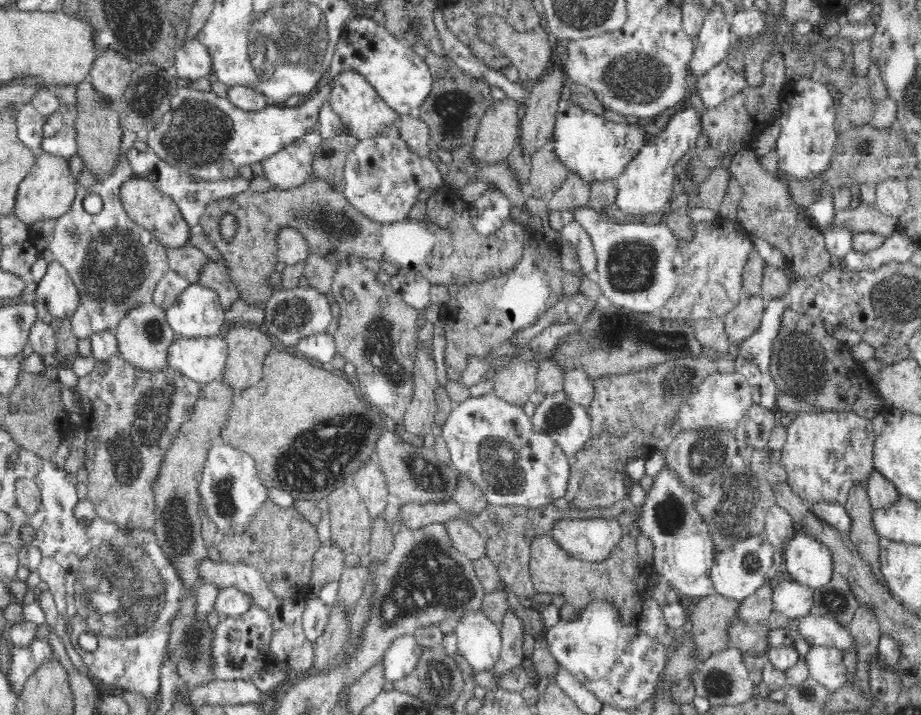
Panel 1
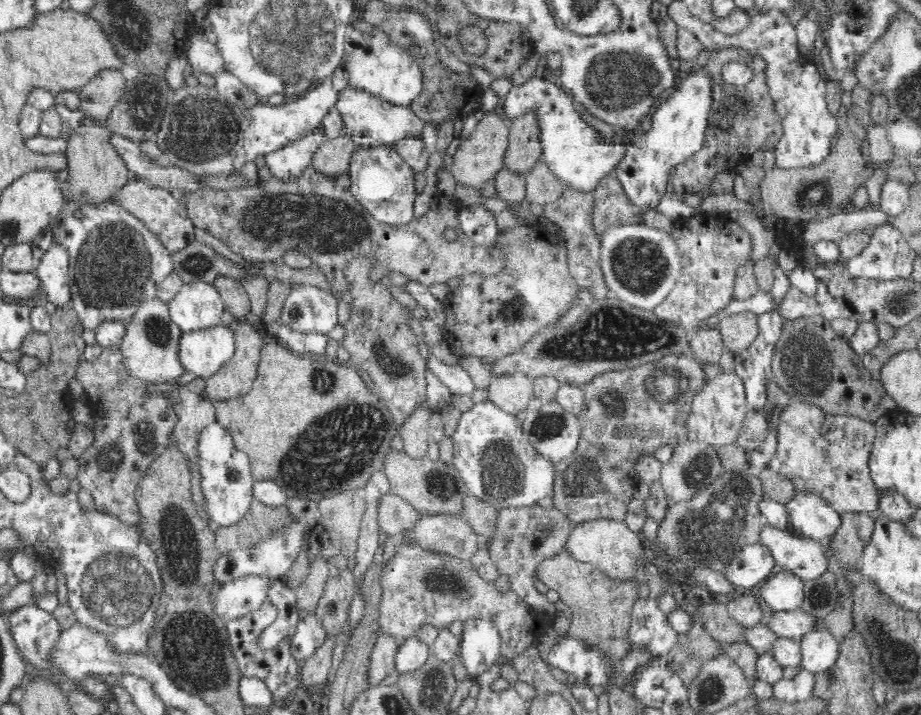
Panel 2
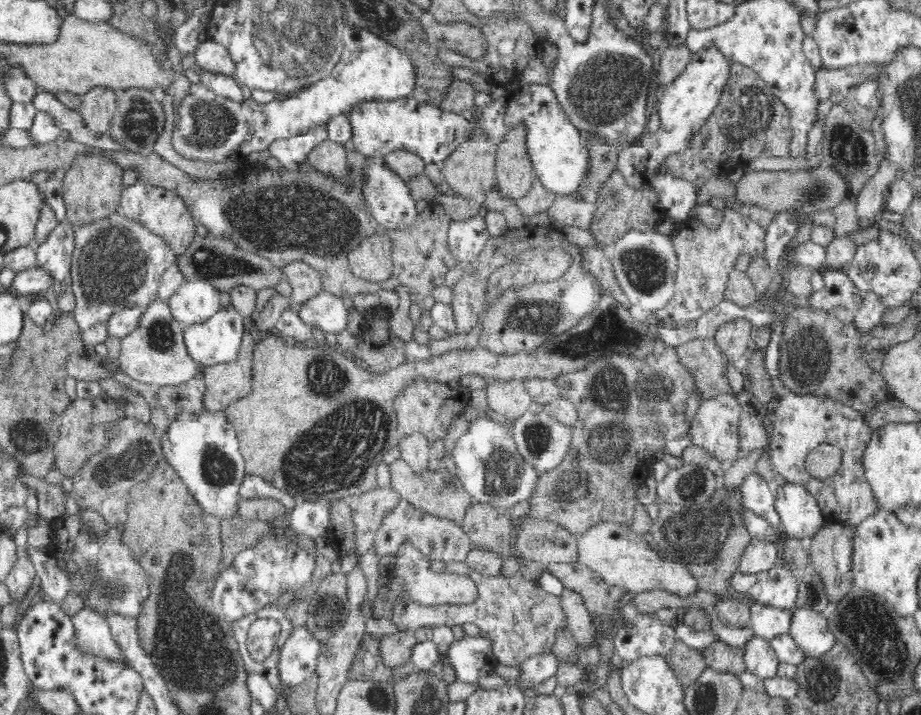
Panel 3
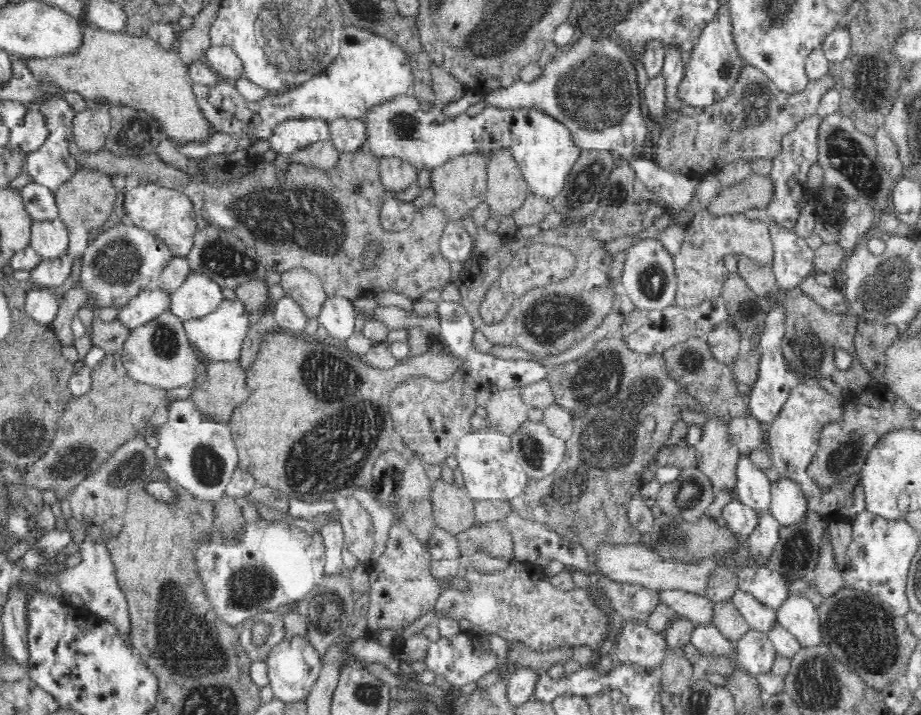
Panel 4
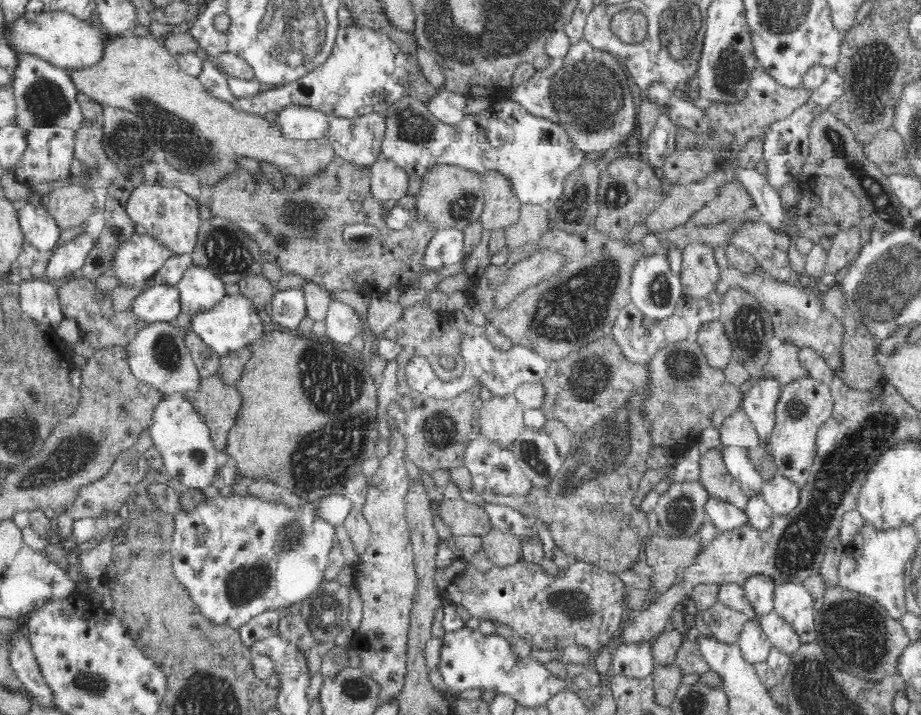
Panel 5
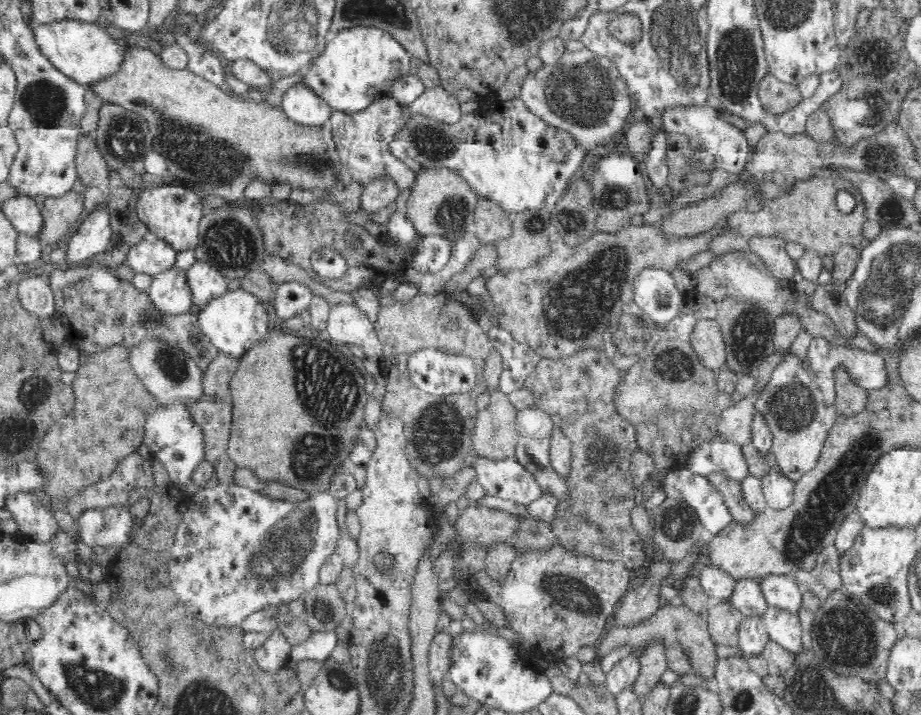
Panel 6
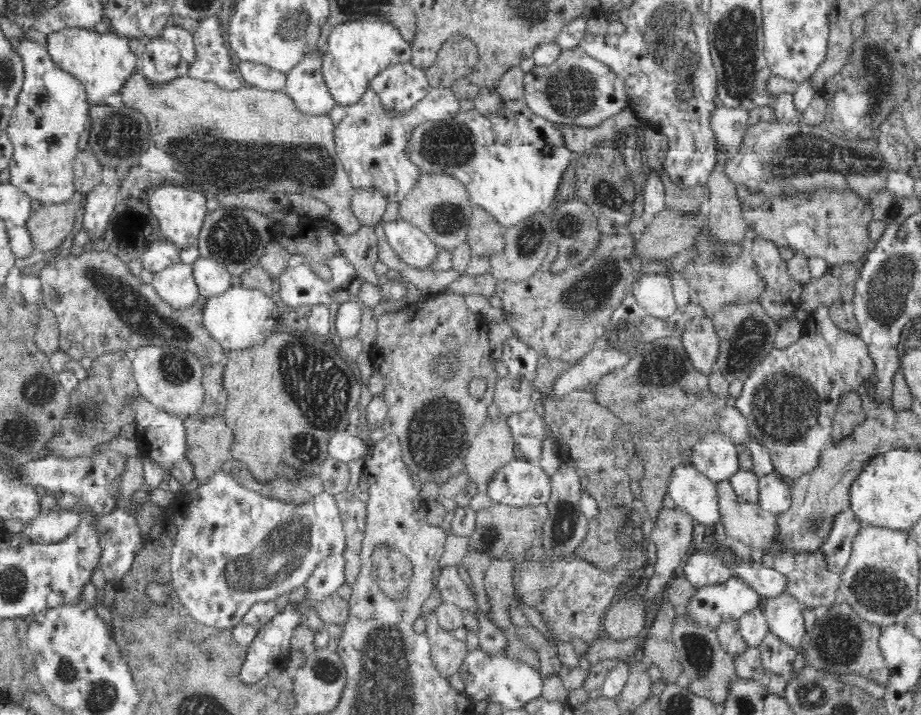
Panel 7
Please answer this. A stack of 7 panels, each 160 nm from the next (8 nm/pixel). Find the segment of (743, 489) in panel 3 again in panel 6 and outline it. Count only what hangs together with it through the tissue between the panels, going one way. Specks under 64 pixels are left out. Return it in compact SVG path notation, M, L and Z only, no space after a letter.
M718 433L700 441L699 445L690 451L684 468L704 476L721 474L737 482L749 474L741 446Z

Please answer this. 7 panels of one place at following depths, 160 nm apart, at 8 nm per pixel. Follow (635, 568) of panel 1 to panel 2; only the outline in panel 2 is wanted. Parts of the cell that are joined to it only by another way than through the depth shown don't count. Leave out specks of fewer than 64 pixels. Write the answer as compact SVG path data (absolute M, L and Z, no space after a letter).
M567 550L540 562L535 576L549 590L556 591L560 601L570 607L570 628L564 635L581 640L586 648L596 651L604 659L606 667L616 669L629 654L631 607L639 599L638 582L612 582L600 568L572 559Z

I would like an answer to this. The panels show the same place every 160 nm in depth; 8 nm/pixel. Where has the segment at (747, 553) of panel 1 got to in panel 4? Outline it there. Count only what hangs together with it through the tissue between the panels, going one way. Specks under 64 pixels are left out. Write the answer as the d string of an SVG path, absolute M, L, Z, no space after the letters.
M769 512L758 513L758 526L748 536L754 558L765 559L778 544L781 525Z

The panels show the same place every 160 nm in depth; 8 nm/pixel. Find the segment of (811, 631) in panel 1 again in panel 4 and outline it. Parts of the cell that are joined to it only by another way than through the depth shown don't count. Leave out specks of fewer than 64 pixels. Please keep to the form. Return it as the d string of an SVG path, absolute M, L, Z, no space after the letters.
M739 587L734 590L734 594L729 601L746 619L750 629L767 633L772 623L776 623L777 614L775 610L764 606L756 598L753 598L752 594L742 591Z

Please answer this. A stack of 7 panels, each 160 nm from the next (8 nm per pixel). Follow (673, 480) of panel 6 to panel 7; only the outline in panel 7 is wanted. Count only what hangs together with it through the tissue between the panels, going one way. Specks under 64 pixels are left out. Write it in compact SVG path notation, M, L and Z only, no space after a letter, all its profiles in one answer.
M690 462L673 468L667 492L677 507L689 513L700 525L713 528L721 522L717 505L717 483L710 480Z

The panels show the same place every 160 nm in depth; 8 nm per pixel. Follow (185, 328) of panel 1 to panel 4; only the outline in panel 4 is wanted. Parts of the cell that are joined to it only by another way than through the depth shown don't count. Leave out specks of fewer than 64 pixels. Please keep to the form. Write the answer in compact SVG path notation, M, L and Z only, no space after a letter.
M190 271L186 280L171 294L170 308L180 321L202 318L223 301L222 287L200 271Z

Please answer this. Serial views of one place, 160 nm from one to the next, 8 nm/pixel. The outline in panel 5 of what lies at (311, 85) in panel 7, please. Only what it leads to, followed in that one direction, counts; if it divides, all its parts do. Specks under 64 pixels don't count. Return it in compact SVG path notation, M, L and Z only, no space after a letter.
M290 104L278 114L278 123L286 137L310 140L326 136L329 116L310 106Z

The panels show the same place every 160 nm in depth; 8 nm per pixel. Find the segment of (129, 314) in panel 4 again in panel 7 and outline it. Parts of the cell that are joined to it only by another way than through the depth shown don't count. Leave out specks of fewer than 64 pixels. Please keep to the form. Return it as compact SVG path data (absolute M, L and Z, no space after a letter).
M181 260L158 269L154 273L152 286L173 307L192 305L201 295L193 266Z

